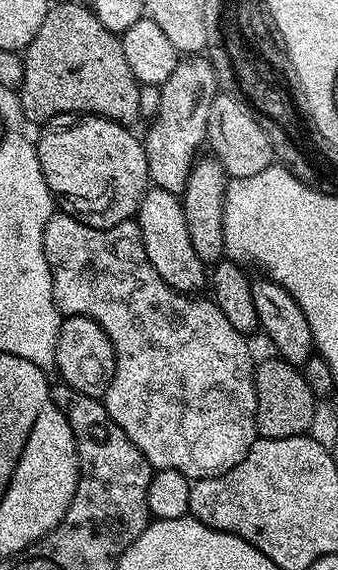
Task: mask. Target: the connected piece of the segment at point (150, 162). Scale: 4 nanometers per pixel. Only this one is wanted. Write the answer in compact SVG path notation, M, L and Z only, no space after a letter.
M181 58L178 59L175 70L171 70L171 78L167 78L160 89L162 101L159 102L159 110L148 125L149 133L143 136L147 170L150 181L156 187L181 194L199 159L197 151L201 144L203 148L206 143L207 114L211 110L211 102L218 94L219 81L208 59Z

